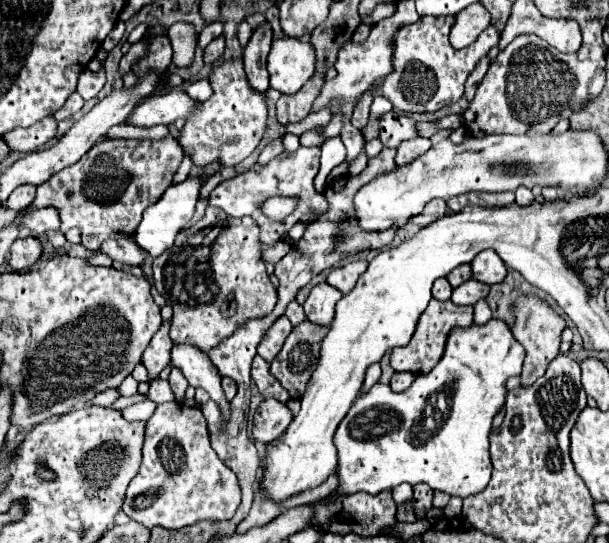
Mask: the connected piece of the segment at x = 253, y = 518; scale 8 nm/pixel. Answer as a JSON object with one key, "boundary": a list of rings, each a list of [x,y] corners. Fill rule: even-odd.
{"boundary":[[[258,478],[256,482],[256,490],[254,490],[254,504],[252,504],[252,510],[250,514],[246,516],[246,520],[240,522],[240,526],[262,526],[262,524],[268,524],[270,520],[276,520],[278,516],[282,514],[282,510],[270,500],[270,498],[264,498],[262,496],[262,478]]]}

